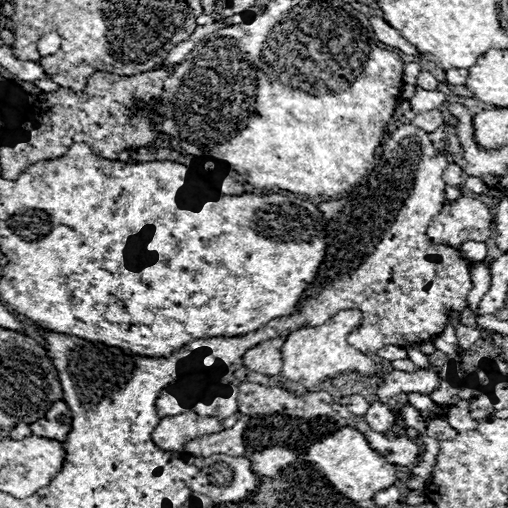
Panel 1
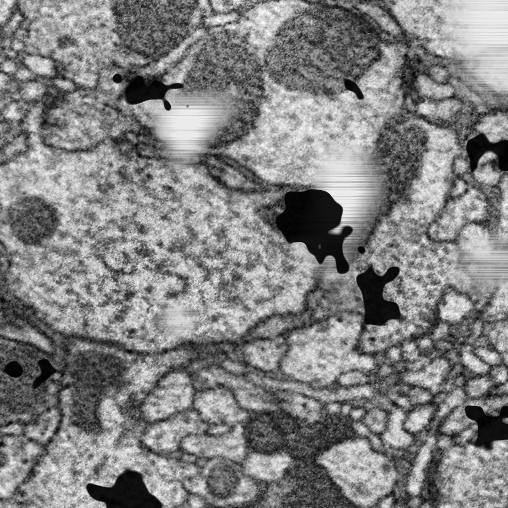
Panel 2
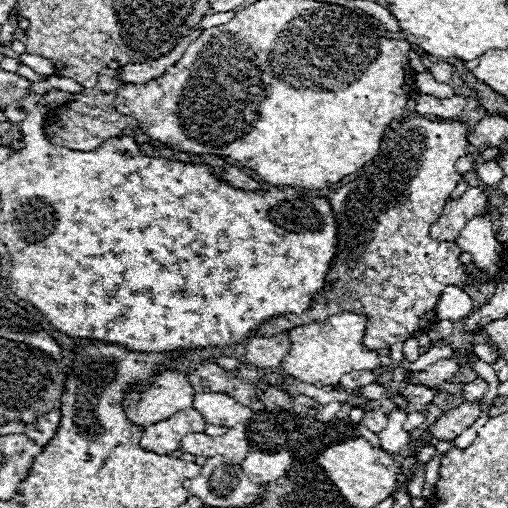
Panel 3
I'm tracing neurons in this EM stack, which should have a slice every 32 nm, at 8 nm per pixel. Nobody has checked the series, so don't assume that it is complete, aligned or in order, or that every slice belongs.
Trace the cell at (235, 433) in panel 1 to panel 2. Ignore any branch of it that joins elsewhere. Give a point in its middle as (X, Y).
(235, 447)

